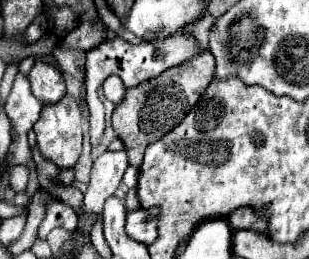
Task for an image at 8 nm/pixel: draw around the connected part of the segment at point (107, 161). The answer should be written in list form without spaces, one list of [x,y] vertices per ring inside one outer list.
[[[105,152],[93,160],[91,180],[87,184],[87,192],[83,198],[83,210],[87,214],[101,214],[103,204],[109,196],[115,194],[121,184],[123,172],[127,168],[127,152]]]

